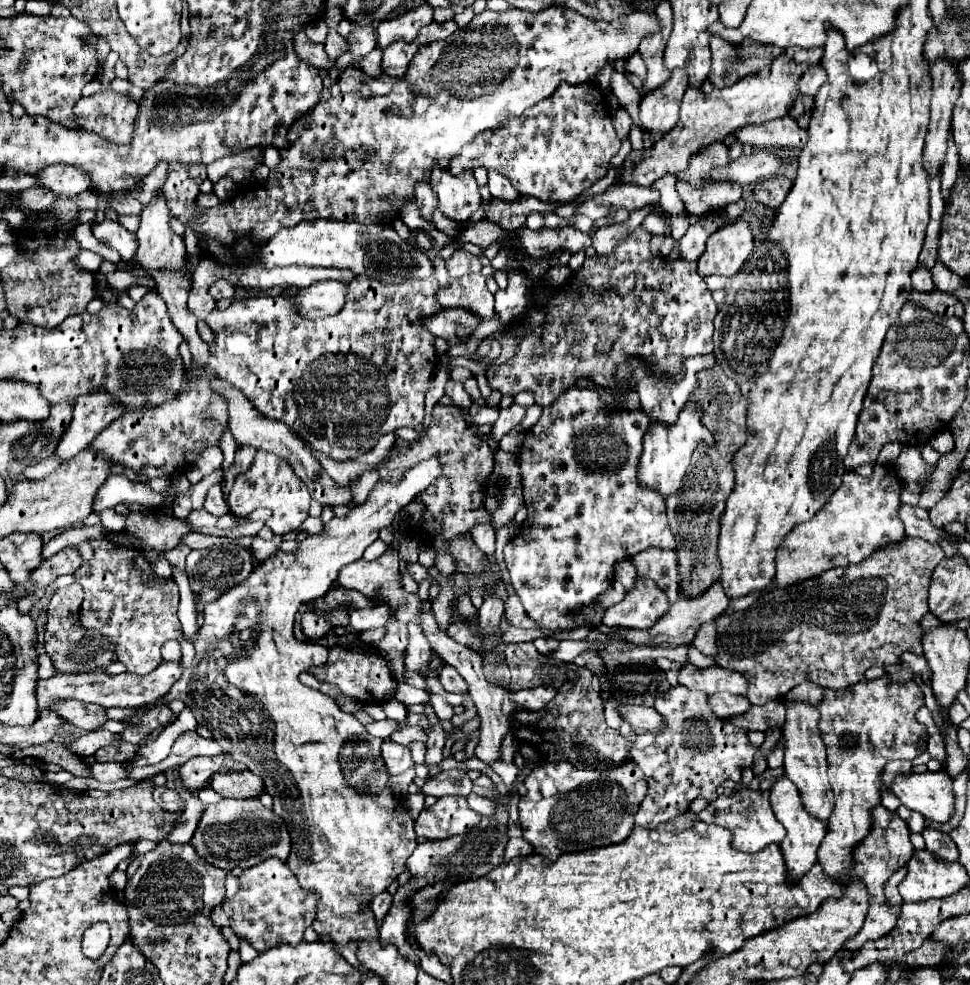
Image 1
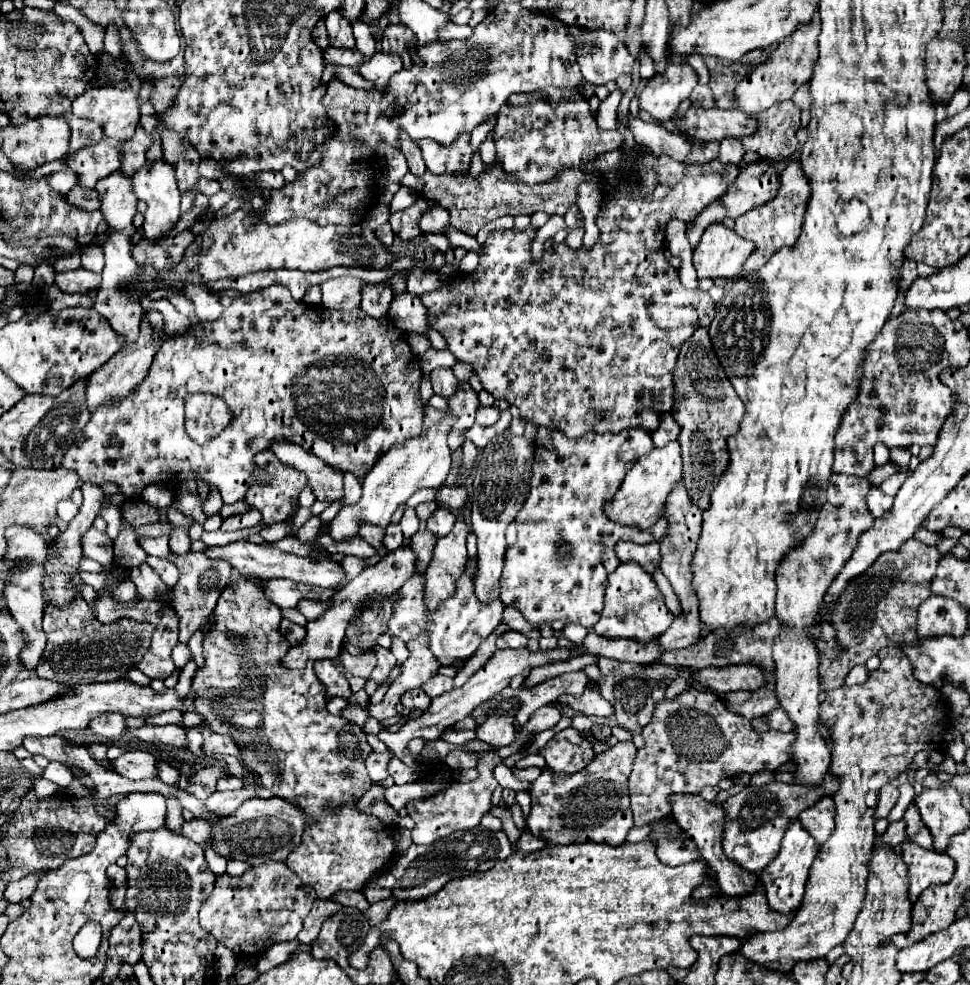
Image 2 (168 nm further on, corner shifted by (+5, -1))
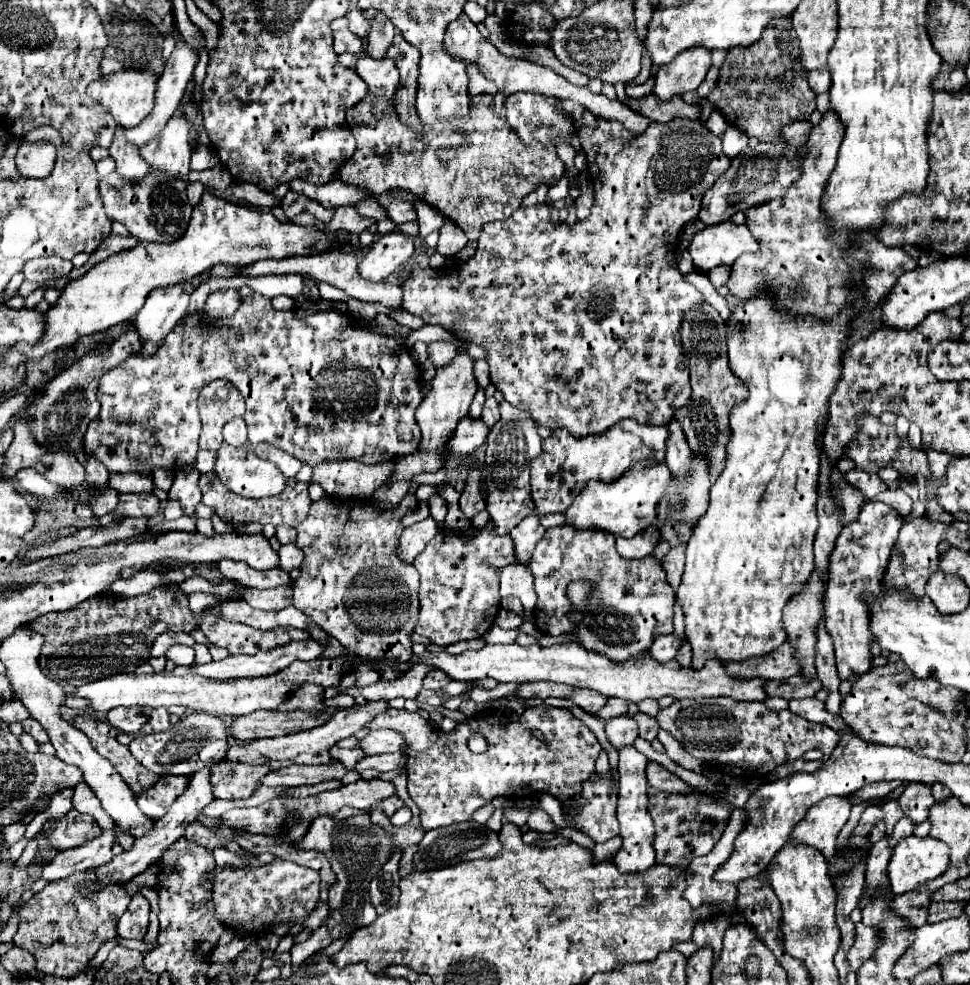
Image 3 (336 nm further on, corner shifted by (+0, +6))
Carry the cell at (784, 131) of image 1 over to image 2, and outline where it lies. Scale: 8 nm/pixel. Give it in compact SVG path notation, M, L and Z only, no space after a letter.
M691 105L675 127L687 133L689 139L695 141L721 141L725 137L743 137L751 135L757 129L757 121L747 117L741 111L723 111L723 109L705 109L699 105Z

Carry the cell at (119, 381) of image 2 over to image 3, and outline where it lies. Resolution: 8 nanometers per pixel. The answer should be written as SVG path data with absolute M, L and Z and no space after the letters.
M194 278L186 284L176 284L170 288L156 288L148 294L146 304L136 316L138 334L144 340L142 348L134 356L150 358L162 346L168 332L174 330L178 320L186 316L190 294L198 288L200 280Z

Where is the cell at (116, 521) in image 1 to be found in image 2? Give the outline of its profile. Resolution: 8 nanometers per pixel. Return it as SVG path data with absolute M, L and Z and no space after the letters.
M71 499L63 501L63 503L57 507L57 515L59 515L59 519L61 519L63 523L69 523L69 521L77 515L77 505L75 505Z

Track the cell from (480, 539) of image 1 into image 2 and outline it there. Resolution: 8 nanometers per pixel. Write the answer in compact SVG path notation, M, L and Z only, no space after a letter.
M435 509L435 513L427 521L427 529L431 529L437 537L445 537L455 523L455 515L449 509Z

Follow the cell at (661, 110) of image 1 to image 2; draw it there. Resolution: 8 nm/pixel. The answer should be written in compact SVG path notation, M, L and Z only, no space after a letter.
M669 63L663 73L657 73L639 97L639 107L653 115L655 121L669 121L679 103L691 95L697 85L697 73L689 63Z

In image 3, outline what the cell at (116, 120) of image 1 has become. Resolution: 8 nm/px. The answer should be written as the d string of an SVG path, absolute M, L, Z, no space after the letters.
M120 70L108 76L102 76L88 86L88 96L100 102L118 122L122 128L134 128L142 118L146 118L154 106L154 92L156 92L156 76L148 70Z

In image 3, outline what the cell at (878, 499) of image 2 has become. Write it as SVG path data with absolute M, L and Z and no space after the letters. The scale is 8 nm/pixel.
M854 469L852 472L846 472L844 476L846 476L846 482L858 488L867 500L874 499L879 493L888 489L877 473Z

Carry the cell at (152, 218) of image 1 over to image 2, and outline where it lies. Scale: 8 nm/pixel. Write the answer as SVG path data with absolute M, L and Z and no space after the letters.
M165 159L159 161L149 161L143 167L139 167L133 173L133 189L135 195L141 201L147 201L147 213L143 221L143 235L151 241L157 241L163 237L163 231L169 231L173 227L173 221L179 221L179 205L181 205L181 193L177 189L177 177L175 177L175 165L167 163Z

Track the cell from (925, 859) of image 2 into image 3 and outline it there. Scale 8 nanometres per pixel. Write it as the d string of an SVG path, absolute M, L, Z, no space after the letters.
M908 836L902 838L890 858L888 864L888 878L890 878L890 886L896 894L904 894L904 892L912 892L916 886L926 884L938 876L942 876L946 872L946 868L950 866L950 850L946 848L946 844L942 844L940 840L926 836L926 838L918 838L918 836Z

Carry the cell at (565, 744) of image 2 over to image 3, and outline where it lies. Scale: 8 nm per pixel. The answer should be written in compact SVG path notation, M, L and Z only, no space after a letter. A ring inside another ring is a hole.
M544 704L526 708L518 722L506 720L504 714L486 710L474 716L470 722L458 724L454 734L444 734L426 726L426 720L408 712L406 708L376 716L366 728L396 728L406 736L406 774L408 794L420 808L420 824L424 830L466 822L484 804L496 796L530 796L538 792L550 792L566 806L570 796L580 792L580 782L594 772L594 762L600 752L600 744L590 728L574 718L568 708L548 708ZM540 730L538 734L532 734ZM472 732L480 732L488 740L484 754L472 754L466 746Z

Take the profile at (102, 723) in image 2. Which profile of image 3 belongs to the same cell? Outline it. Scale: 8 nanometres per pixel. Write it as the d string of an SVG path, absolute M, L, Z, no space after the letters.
M114 708L106 714L106 720L112 728L126 732L126 734L138 734L142 724L150 718L150 708Z

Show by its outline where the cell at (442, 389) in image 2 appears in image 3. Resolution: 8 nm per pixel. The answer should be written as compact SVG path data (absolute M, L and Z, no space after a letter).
M446 342L428 344L428 360L430 360L436 368L448 366L454 358L456 358L456 346L446 344Z

